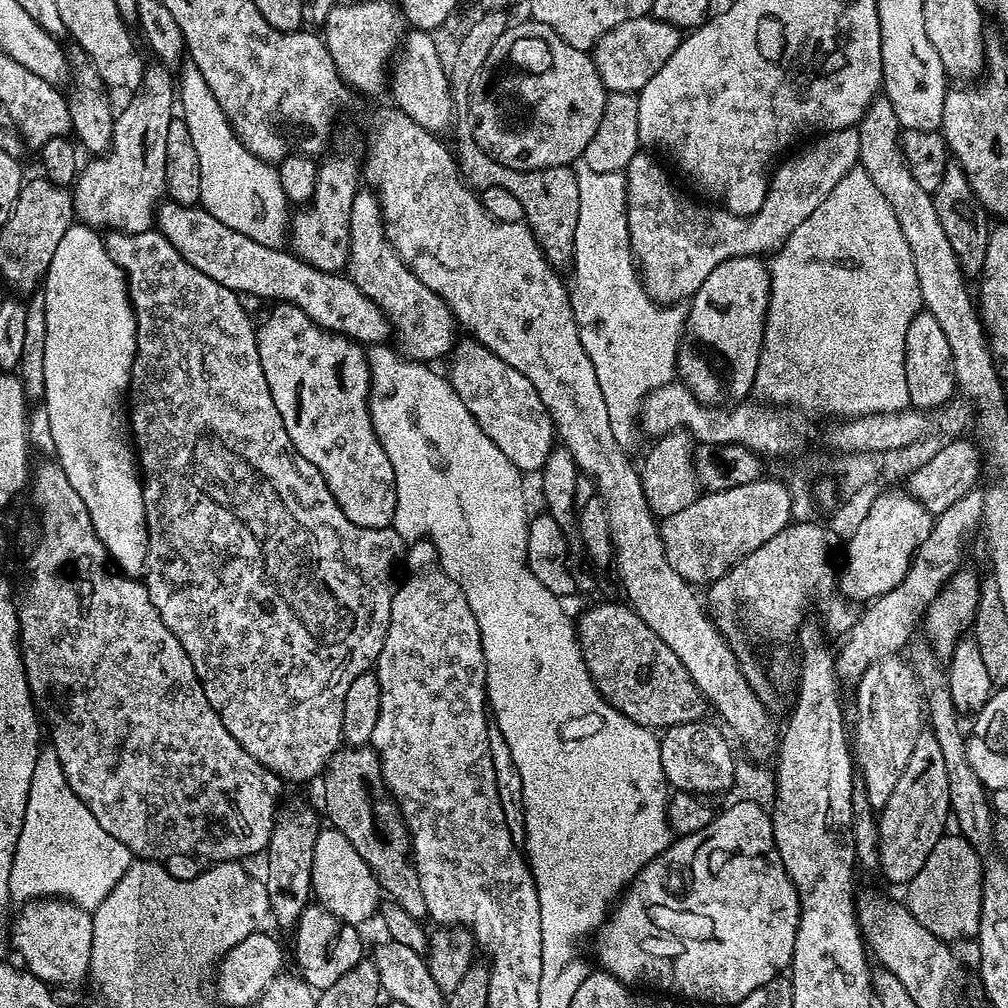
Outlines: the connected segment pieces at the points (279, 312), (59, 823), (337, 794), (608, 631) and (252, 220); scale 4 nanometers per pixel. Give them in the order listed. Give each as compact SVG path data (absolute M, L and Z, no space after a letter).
M276 302L269 308L272 309L269 310L268 317L261 324L259 321L256 328L258 358L262 362L262 370L266 374L266 386L270 386L270 394L274 398L274 406L278 406L278 414L282 414L282 422L286 426L286 434L290 434L290 442L294 442L298 454L302 454L302 458L306 458L322 474L322 478L326 478L326 486L330 486L330 492L334 494L338 506L342 506L342 514L346 514L346 518L350 518L350 522L354 522L363 528L389 527L394 518L394 510L396 509L394 466L390 466L390 458L386 458L386 450L382 448L382 442L378 438L378 434L374 430L372 419L370 418L368 395L370 394L372 379L370 378L367 351L357 341L351 340L339 332L329 332L326 328L318 327L305 312L294 304Z
M55 748L41 749L27 794L26 816L10 866L9 897L17 903L45 898L71 901L94 910L133 862L132 852L102 829L84 802L70 790Z
M371 747L337 749L322 774L327 823L347 838L370 866L381 891L403 909L410 910L412 896L422 902L422 884L412 862L411 840L404 818L385 786L379 753Z
M619 603L596 604L575 621L584 661L600 695L643 728L663 730L682 722L705 719L704 696L678 654L642 622L635 609Z
M183 65L178 76L178 108L186 126L190 126L190 139L198 150L198 162L202 170L200 204L218 222L246 234L263 244L273 246L285 239L285 229L290 224L290 201L282 190L279 171L269 161L259 160L243 142L237 138L230 126L218 98L206 86L196 65Z

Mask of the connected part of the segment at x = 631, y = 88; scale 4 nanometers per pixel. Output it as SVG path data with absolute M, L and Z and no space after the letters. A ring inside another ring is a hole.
M649 14L630 18L614 26L614 30L602 34L596 47L591 49L590 55L608 92L639 94L646 86L646 82L650 82L650 78L654 78L654 74L658 74L658 70L666 66L670 54L678 50L681 39L681 29Z

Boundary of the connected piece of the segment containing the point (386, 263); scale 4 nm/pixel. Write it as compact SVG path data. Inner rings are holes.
M357 191L350 210L350 254L346 275L354 282L354 286L358 286L358 290L362 290L362 294L369 296L388 315L394 340L396 336L397 342L400 343L399 351L407 359L417 362L436 362L432 360L440 360L443 356L445 359L458 340L456 318L452 315L446 301L437 292L430 290L430 286L422 283L404 263L404 259L396 253L394 246L388 241L387 234L384 233L384 215L380 213L380 200L375 191L367 191Z

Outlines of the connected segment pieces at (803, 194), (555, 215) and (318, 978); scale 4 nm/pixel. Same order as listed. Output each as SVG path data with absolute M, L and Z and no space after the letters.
M859 127L826 132L812 142L812 148L798 153L797 156L789 155L773 171L762 206L749 216L739 216L726 208L713 206L711 203L699 204L698 201L691 200L686 193L679 192L672 185L667 170L655 160L657 159L655 155L647 151L641 150L634 158L630 158L626 169L630 246L640 280L644 283L649 298L665 306L676 306L681 302L691 301L693 294L702 286L702 282L706 282L706 278L718 266L722 266L722 262L739 256L763 257L782 247L786 238L790 238L790 234L794 234L794 230L798 230L798 226L802 226L802 222L806 222L806 218L810 218L810 214L814 214L814 210L818 210L818 206L826 202L826 194L830 194L830 190L834 190L838 182L842 182L842 178L849 170L857 167L860 159Z
M457 111L454 116L454 155L460 170L473 189L501 188L509 192L520 203L524 211L523 219L540 244L544 257L557 270L564 270L572 264L574 254L575 226L578 225L579 196L578 182L573 169L568 166L550 166L542 170L514 170L510 166L502 166L489 152L480 147L474 135L474 124L467 111Z
M319 902L309 903L300 915L295 926L296 964L300 967L299 979L304 980L314 990L323 990L334 986L342 974L354 970L360 960L365 959L364 944L360 941L359 927L344 924L333 912L328 912Z

